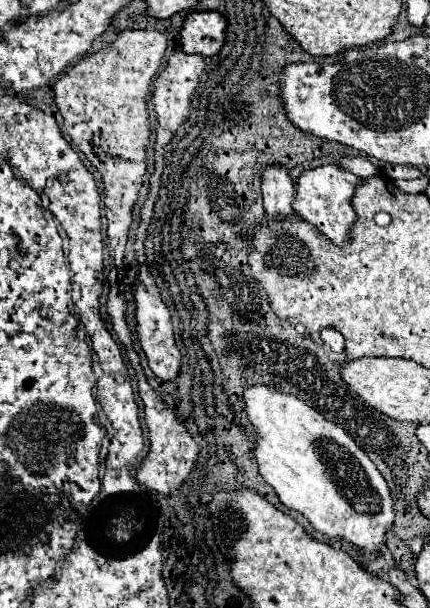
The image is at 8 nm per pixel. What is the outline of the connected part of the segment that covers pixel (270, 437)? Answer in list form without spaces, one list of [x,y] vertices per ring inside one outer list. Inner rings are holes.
[[[252,385],[244,389],[242,397],[246,417],[256,431],[254,457],[258,463],[258,471],[264,481],[276,491],[280,501],[286,507],[302,513],[316,531],[324,533],[330,539],[338,537],[372,553],[384,551],[386,531],[394,523],[394,503],[384,477],[368,459],[368,455],[356,445],[356,441],[340,425],[324,419],[324,415],[306,405],[302,399],[290,393],[282,393],[280,389],[268,385]]]

